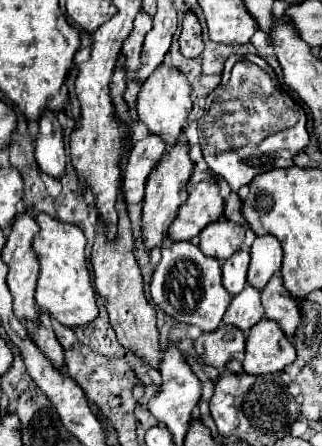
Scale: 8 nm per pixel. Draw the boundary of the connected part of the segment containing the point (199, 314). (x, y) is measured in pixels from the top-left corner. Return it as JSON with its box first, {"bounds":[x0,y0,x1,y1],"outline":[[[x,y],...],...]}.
{"bounds":[151,242,231,332],"outline":[[[173,242],[161,248],[161,260],[151,274],[151,300],[171,318],[183,324],[195,324],[203,332],[213,332],[231,302],[229,292],[221,284],[221,264],[209,256],[201,256],[201,250],[191,242]]]}

